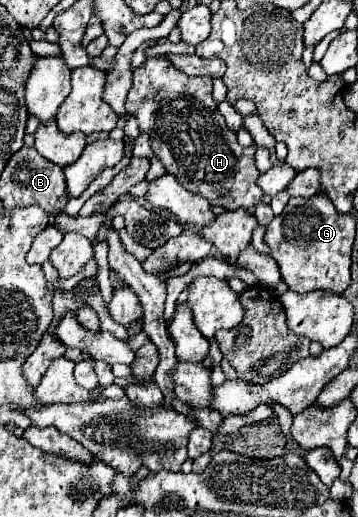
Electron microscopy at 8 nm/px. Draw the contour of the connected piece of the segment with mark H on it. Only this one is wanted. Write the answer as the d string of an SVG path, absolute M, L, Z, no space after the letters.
M163 56L147 58L135 72L133 72L133 86L125 100L125 110L133 114L139 122L139 130L149 134L151 146L155 156L163 162L165 170L177 178L179 184L183 184L187 190L203 196L213 206L223 206L225 210L247 210L249 214L255 214L255 208L263 196L261 188L257 188L255 180L259 178L259 170L253 162L255 148L243 148L237 142L237 134L227 128L225 118L217 112L217 102L211 96L213 84L211 78L191 78L187 74L181 74L177 68L173 68Z

